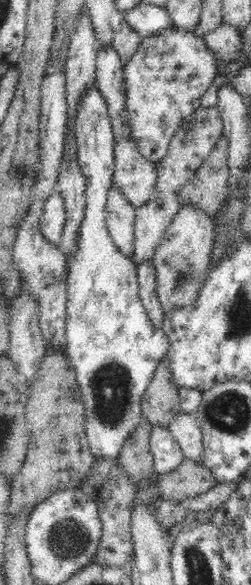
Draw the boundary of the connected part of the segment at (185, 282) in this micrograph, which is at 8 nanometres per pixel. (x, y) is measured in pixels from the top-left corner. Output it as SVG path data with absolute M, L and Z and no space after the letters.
M188 204L180 207L157 245L152 261L155 265L157 295L164 313L173 307L193 304L210 273L210 252L214 243L214 223L201 207Z

